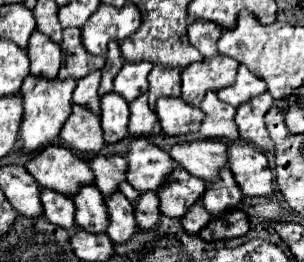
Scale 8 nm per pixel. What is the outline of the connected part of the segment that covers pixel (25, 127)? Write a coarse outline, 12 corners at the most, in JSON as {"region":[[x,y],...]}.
{"region":[[28,76],[18,136],[26,154],[56,142],[72,110],[72,78]]}

